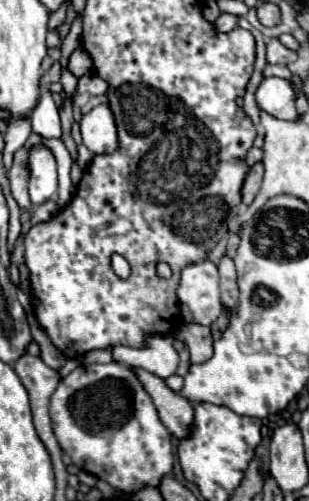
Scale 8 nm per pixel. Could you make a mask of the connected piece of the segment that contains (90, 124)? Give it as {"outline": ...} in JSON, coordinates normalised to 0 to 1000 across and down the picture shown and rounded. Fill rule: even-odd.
{"outline":[[[314,210],[288,226],[262,234],[262,273],[269,289],[320,309],[320,305],[359,305],[379,293],[379,253],[372,238],[359,230],[359,218],[346,210]]]}

